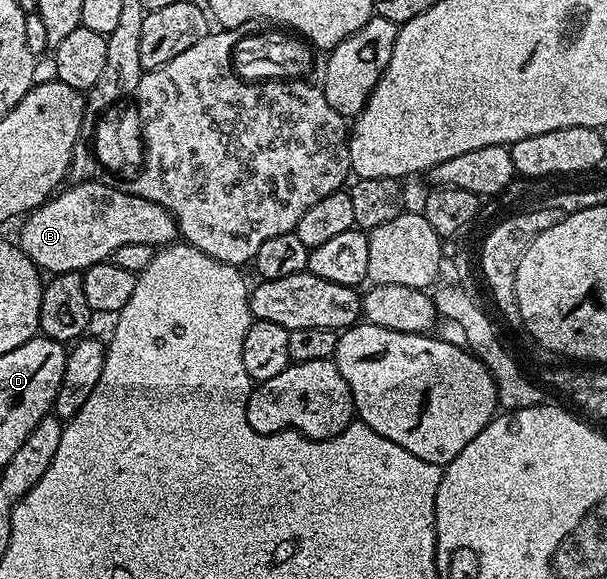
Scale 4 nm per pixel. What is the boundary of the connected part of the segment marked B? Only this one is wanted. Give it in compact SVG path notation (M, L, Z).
M100 180L78 182L69 188L62 189L49 201L38 206L20 223L21 251L46 275L84 272L96 262L112 259L115 248L123 248L123 244L147 244L154 248L164 248L178 237L177 219L173 213L151 200L143 200L143 196L135 196L128 189L117 190Z

